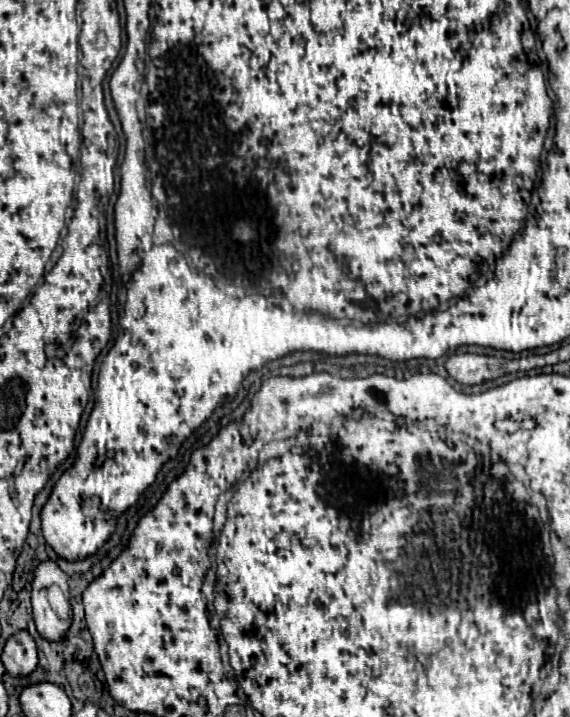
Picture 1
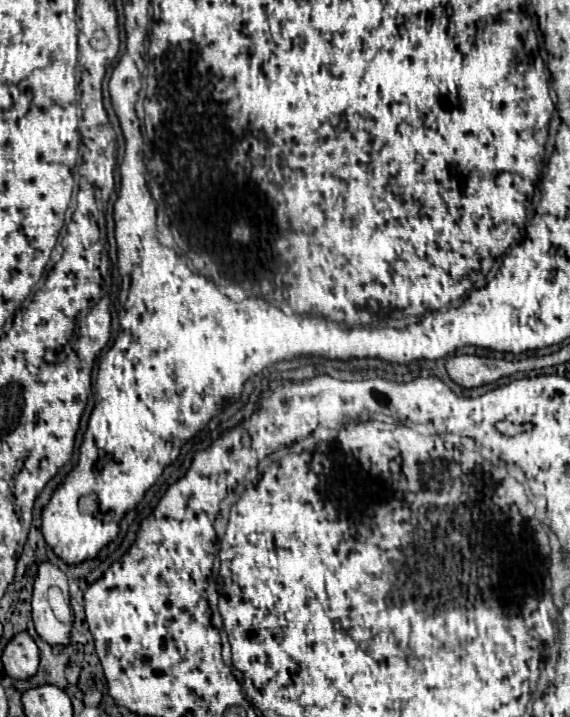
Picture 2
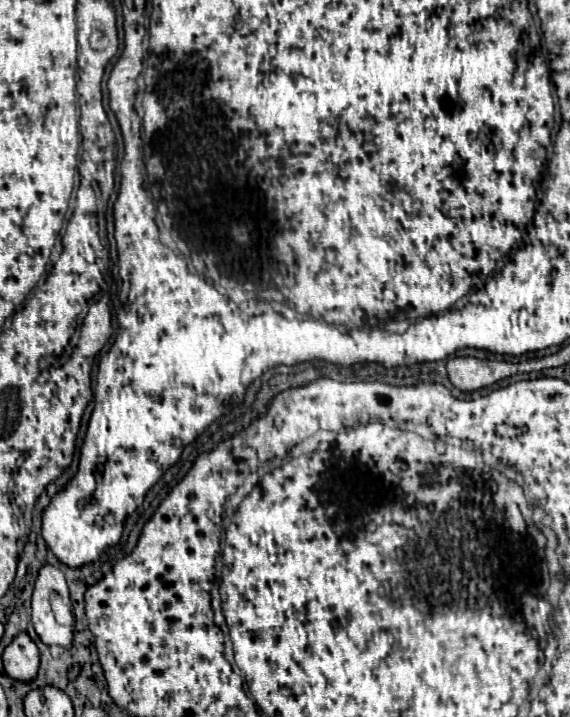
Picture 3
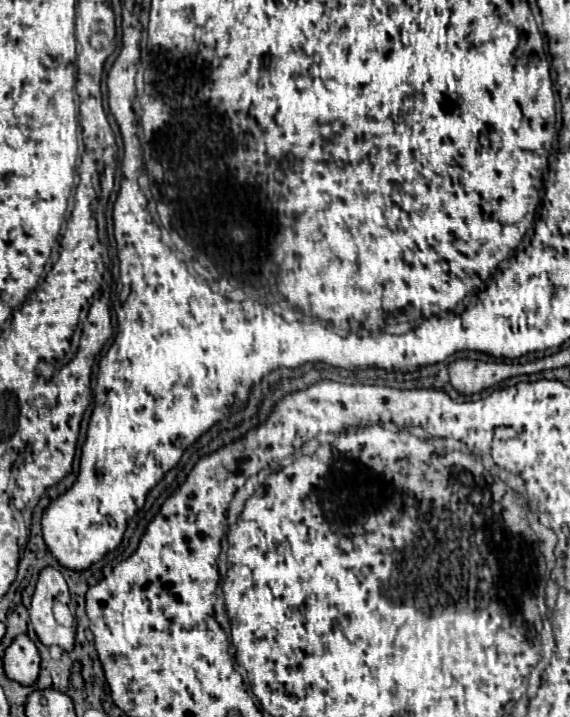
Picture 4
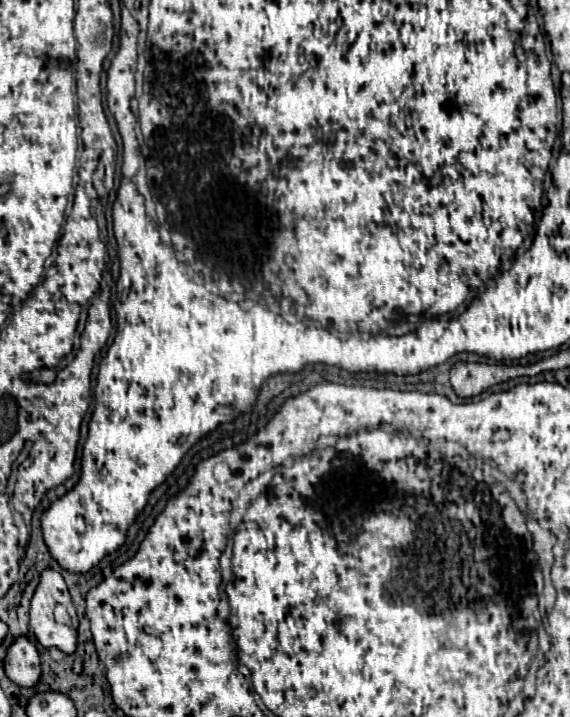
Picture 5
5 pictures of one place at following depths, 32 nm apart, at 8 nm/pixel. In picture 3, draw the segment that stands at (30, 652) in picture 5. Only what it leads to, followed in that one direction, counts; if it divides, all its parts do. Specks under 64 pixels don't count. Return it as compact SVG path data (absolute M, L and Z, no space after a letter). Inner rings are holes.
M26 632L16 636L2 656L4 672L18 682L32 682L38 674L40 652Z

